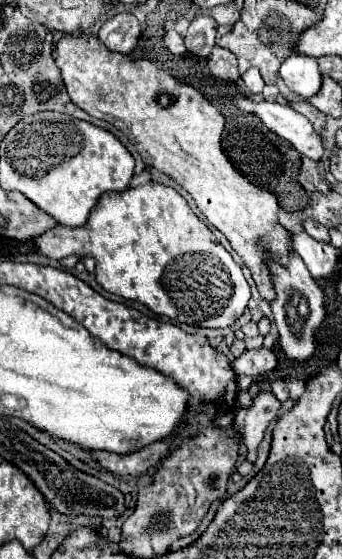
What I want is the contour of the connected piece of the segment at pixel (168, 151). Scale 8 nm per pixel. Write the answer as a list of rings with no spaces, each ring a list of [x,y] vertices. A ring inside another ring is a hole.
[[[65,34],[53,50],[61,78],[73,104],[89,116],[111,122],[127,138],[133,138],[143,162],[171,176],[183,186],[207,222],[223,232],[231,248],[249,266],[259,294],[271,302],[275,290],[267,270],[267,254],[291,250],[289,232],[277,224],[277,198],[267,190],[245,180],[221,150],[225,119],[221,112],[195,88],[177,82],[149,60],[131,60],[111,52],[95,34]],[[157,94],[171,94],[171,104],[161,106]]]

